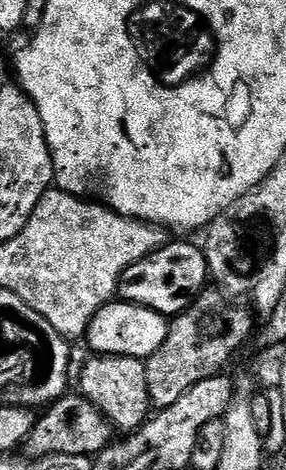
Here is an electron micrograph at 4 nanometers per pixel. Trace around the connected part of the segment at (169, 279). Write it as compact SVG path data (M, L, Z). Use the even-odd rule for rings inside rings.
M170 240L156 252L144 256L144 260L136 260L136 264L122 273L117 297L133 306L155 310L163 316L183 314L207 289L209 278L210 265L206 263L206 251L201 245Z

